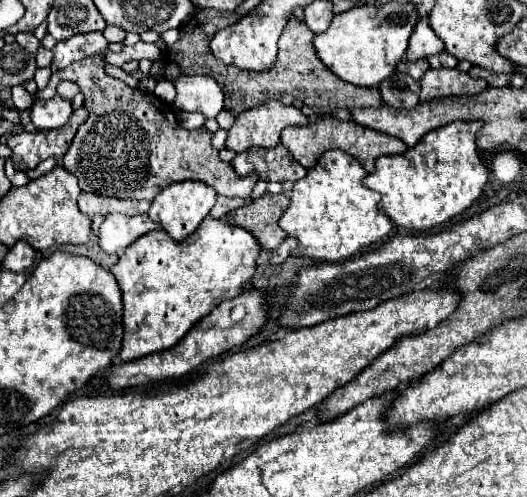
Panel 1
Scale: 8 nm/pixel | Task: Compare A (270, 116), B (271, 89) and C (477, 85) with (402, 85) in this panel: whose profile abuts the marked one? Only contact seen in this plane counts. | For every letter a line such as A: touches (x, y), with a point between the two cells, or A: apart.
A: apart
B: touches (380, 95)
C: touches (419, 91)

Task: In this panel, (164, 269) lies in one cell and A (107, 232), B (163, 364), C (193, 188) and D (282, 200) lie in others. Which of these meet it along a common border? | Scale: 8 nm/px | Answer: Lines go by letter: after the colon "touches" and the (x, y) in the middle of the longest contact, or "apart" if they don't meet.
A: touches (137, 238)
B: touches (186, 333)
C: touches (187, 236)
D: touches (246, 230)

